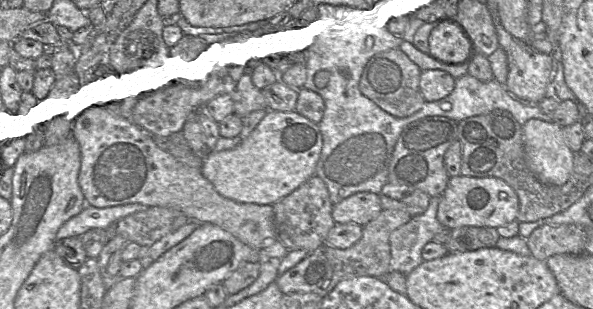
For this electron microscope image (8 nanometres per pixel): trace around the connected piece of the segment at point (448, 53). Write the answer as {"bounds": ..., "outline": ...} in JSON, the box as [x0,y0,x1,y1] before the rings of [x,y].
{"bounds":[428,21,469,62],"outline":[[[445,21],[434,24],[428,39],[429,54],[442,62],[463,61],[468,54],[469,45],[459,28]]]}

